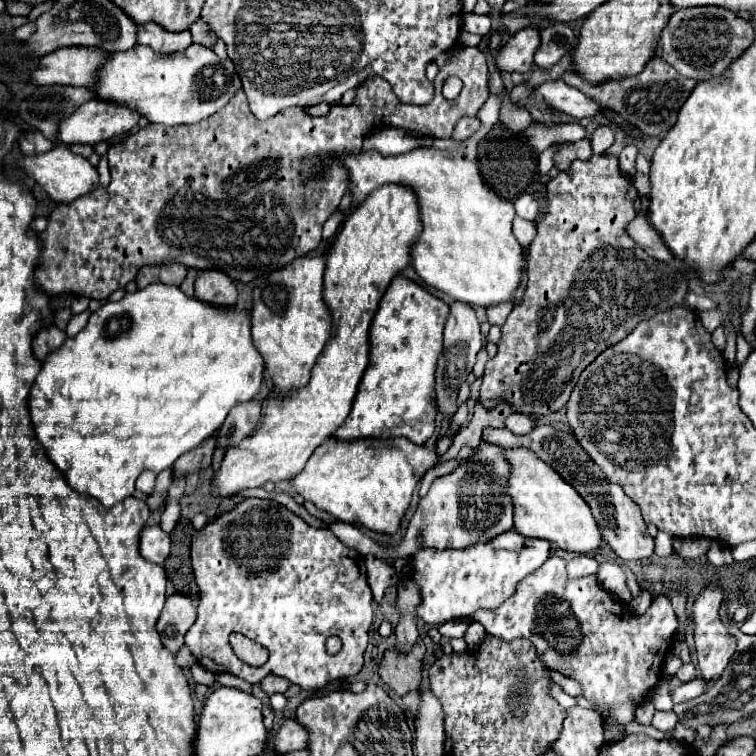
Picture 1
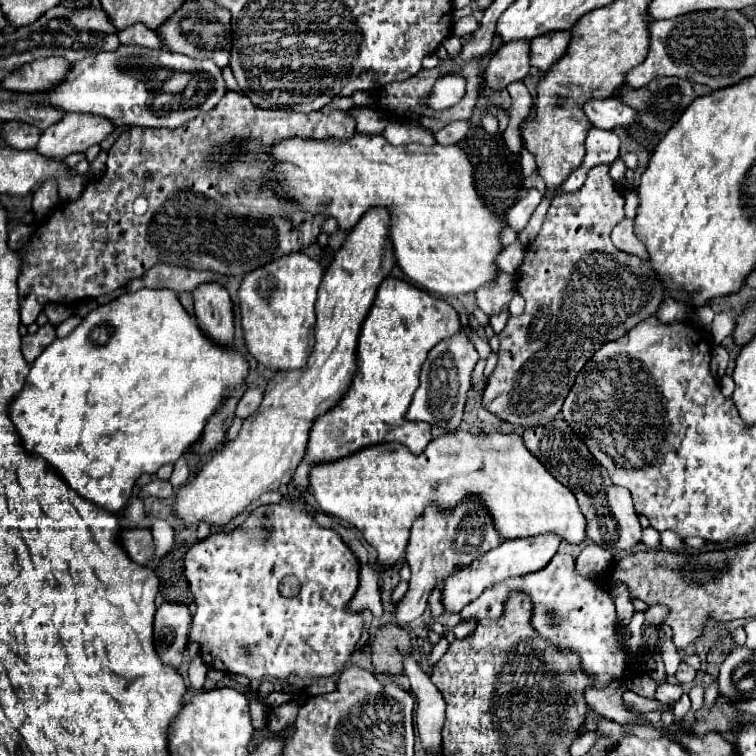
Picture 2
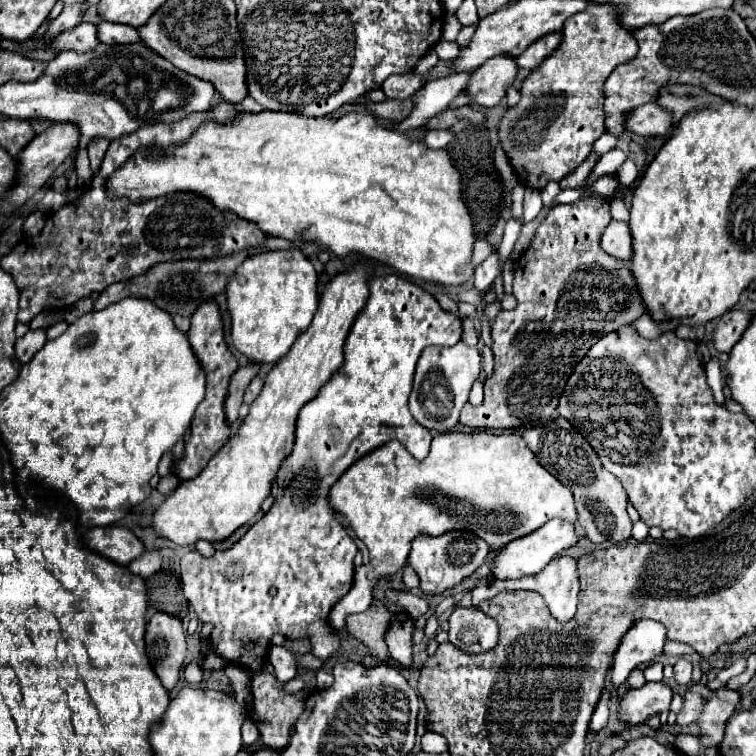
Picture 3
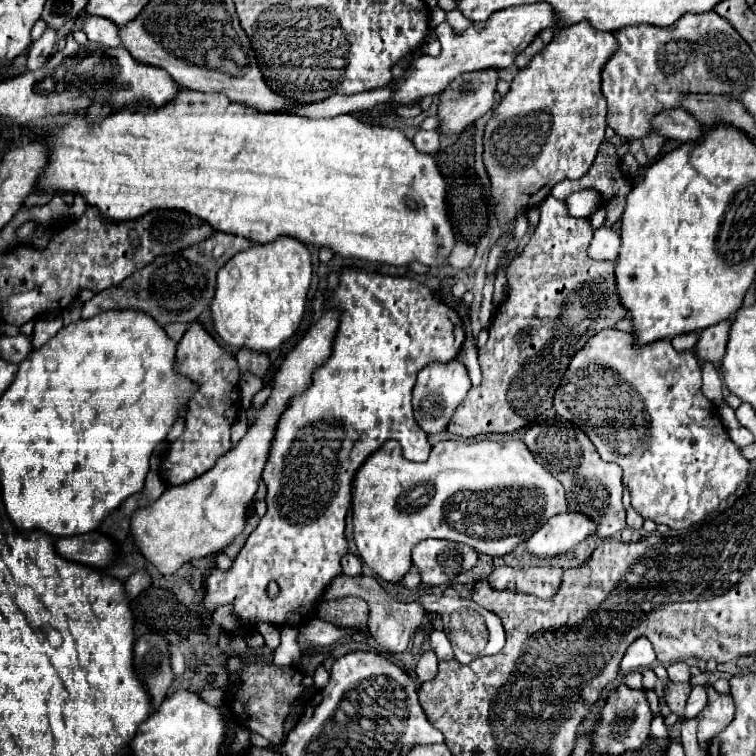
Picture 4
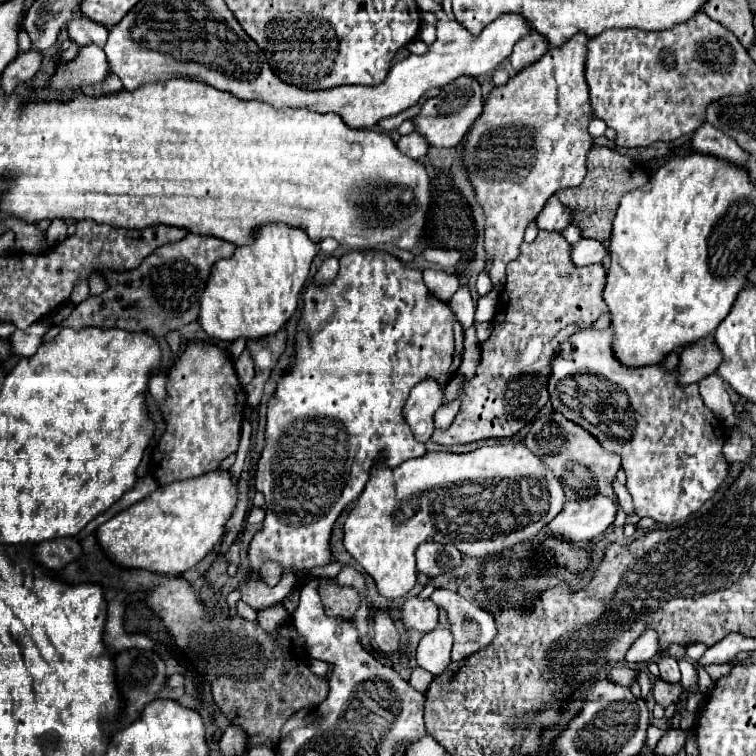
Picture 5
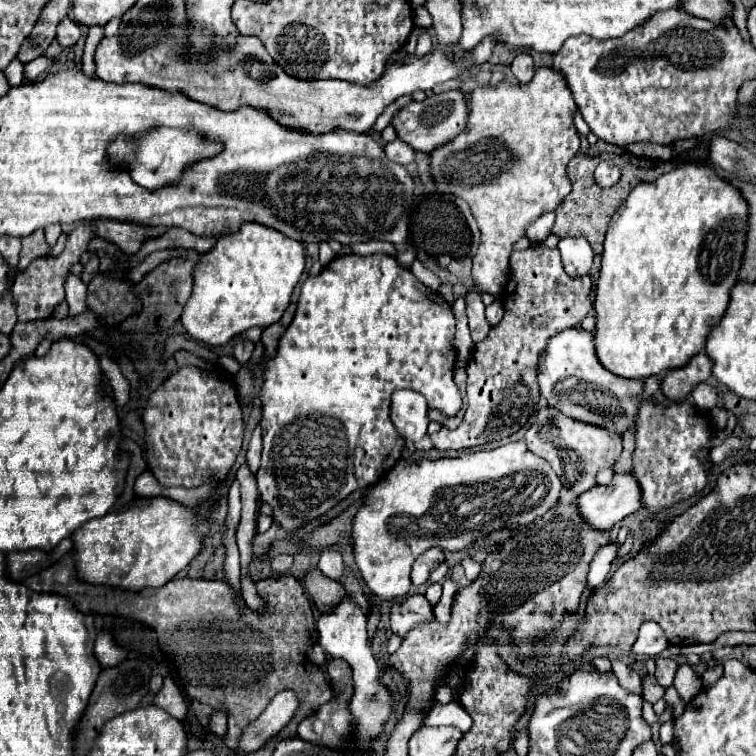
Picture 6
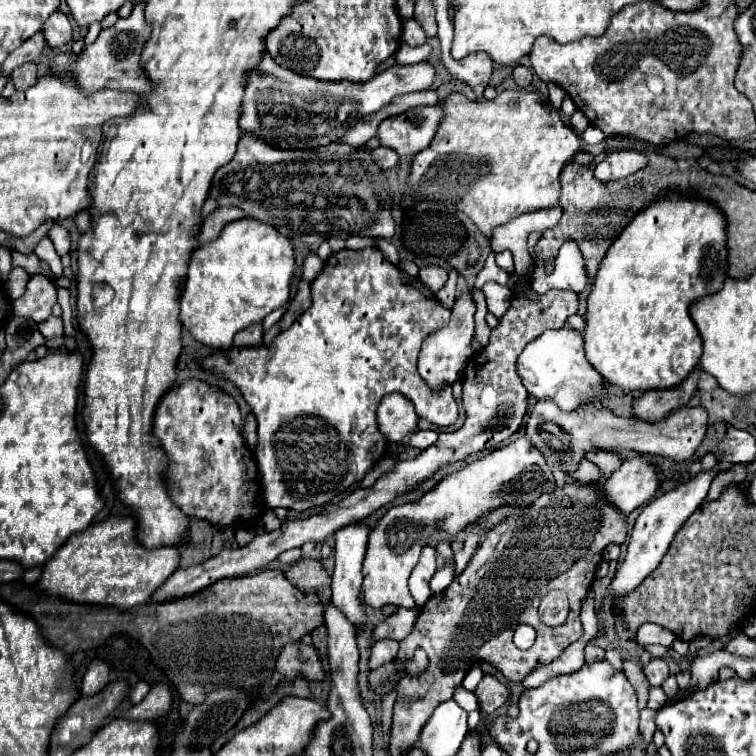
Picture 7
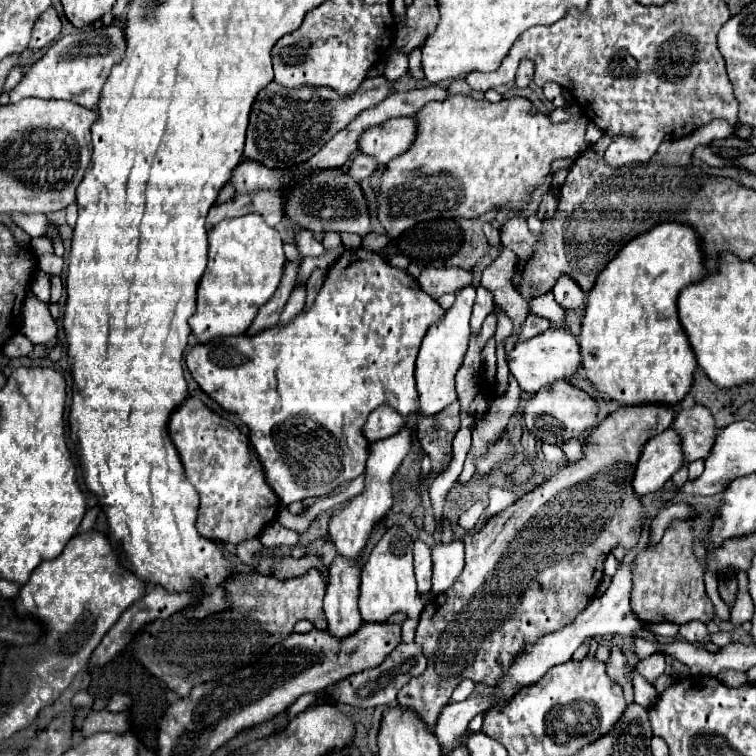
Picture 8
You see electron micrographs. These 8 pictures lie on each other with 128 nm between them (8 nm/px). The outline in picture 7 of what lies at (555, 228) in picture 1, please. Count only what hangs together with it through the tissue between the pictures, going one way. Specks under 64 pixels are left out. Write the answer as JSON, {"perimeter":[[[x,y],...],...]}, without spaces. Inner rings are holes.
{"perimeter":[[[532,288],[526,292],[520,292],[514,296],[510,302],[510,308],[506,314],[500,318],[500,324],[492,330],[488,346],[478,350],[472,356],[472,362],[464,370],[464,394],[462,394],[462,404],[466,410],[466,422],[460,430],[456,432],[442,432],[438,440],[422,450],[422,454],[414,460],[402,460],[396,464],[396,468],[382,478],[370,488],[358,488],[338,504],[328,504],[322,510],[316,510],[312,516],[304,520],[284,520],[282,526],[274,532],[264,532],[258,534],[248,546],[242,548],[224,548],[222,554],[216,554],[208,558],[206,562],[192,566],[188,570],[176,570],[152,596],[156,602],[164,602],[170,598],[194,594],[222,578],[234,578],[234,576],[244,576],[256,570],[266,568],[272,560],[278,558],[278,554],[290,550],[290,548],[302,548],[304,542],[314,540],[314,542],[324,542],[328,536],[336,534],[340,528],[354,524],[362,518],[366,518],[372,510],[384,506],[390,502],[396,494],[402,494],[410,488],[416,486],[416,482],[430,478],[442,464],[462,460],[468,454],[480,452],[480,450],[490,450],[500,446],[504,440],[508,440],[522,424],[522,418],[528,410],[528,390],[524,388],[522,380],[518,378],[514,366],[526,344],[536,340],[540,334],[544,334],[550,328],[562,328],[566,318],[570,314],[578,312],[578,294],[576,292],[566,292],[566,290],[548,290],[546,294],[536,294]]]}

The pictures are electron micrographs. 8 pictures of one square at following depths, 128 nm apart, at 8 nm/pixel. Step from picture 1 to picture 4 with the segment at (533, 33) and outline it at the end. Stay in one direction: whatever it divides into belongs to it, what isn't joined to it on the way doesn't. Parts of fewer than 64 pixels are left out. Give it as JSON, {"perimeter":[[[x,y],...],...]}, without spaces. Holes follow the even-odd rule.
{"perimeter":[[[478,70],[478,72],[468,72],[458,78],[454,78],[448,88],[440,94],[440,108],[438,108],[438,118],[442,120],[442,132],[444,134],[454,134],[462,132],[468,124],[476,122],[480,116],[484,116],[488,110],[494,106],[494,94],[496,86],[500,80],[500,70]]]}

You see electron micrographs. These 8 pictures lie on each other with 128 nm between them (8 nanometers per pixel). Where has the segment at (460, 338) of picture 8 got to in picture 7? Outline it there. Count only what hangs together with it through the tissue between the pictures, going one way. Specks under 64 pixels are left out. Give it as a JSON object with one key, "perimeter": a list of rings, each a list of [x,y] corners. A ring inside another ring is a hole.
{"perimeter":[[[468,294],[460,296],[452,308],[452,320],[446,328],[438,330],[436,336],[428,336],[422,344],[420,360],[418,360],[418,372],[422,378],[432,386],[440,388],[442,384],[452,384],[454,380],[462,378],[462,372],[472,358],[472,334],[474,334],[474,302]]]}

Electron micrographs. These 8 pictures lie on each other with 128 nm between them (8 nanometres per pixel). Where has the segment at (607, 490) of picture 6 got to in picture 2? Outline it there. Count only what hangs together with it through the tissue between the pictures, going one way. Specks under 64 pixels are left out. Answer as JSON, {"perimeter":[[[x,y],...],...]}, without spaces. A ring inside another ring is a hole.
{"perimeter":[[[542,534],[542,536],[534,536],[534,538],[522,538],[522,540],[504,540],[498,548],[482,554],[478,560],[472,560],[468,566],[456,568],[448,576],[448,580],[442,580],[444,614],[458,614],[470,600],[476,600],[480,596],[480,592],[484,592],[486,588],[490,588],[506,578],[524,576],[524,574],[542,570],[556,554],[560,540],[562,538],[556,534]]]}

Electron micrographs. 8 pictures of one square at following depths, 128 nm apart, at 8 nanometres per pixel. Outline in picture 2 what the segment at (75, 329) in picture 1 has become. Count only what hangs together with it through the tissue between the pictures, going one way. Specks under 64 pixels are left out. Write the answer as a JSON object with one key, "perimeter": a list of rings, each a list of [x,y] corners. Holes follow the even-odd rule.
{"perimeter":[[[70,316],[70,318],[64,320],[62,324],[58,324],[58,326],[56,326],[56,334],[58,334],[58,338],[68,336],[68,334],[70,334],[78,324],[80,324],[80,320],[82,320],[80,316]]]}

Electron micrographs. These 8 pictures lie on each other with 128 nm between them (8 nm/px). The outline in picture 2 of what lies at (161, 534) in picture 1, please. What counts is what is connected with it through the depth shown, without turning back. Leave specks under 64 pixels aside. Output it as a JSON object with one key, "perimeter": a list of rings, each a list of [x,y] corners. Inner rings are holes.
{"perimeter":[[[124,528],[122,530],[122,546],[130,558],[138,564],[150,564],[154,558],[154,538],[148,528]]]}

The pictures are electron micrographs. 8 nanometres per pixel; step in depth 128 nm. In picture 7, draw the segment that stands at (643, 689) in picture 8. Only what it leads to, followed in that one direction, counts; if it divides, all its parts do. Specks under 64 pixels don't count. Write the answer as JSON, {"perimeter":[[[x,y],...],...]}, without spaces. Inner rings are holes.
{"perimeter":[[[652,688],[650,690],[650,700],[648,700],[648,706],[650,708],[654,708],[654,710],[658,710],[658,708],[662,708],[664,706],[664,702],[666,702],[668,698],[666,698],[666,694],[664,694],[664,690],[662,688]]]}

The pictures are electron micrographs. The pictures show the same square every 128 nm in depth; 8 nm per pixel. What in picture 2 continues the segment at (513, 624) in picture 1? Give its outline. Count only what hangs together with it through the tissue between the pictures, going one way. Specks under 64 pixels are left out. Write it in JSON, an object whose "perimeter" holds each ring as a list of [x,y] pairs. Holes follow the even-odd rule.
{"perimeter":[[[556,554],[550,564],[530,576],[504,580],[480,598],[472,600],[462,608],[462,620],[500,620],[504,616],[504,600],[514,592],[526,592],[532,600],[534,612],[530,624],[534,630],[546,638],[546,642],[576,652],[580,658],[580,668],[592,680],[594,688],[606,688],[612,682],[628,682],[634,674],[642,670],[642,656],[632,654],[618,634],[618,616],[608,592],[594,580],[586,580],[576,574],[574,558],[570,554]],[[662,604],[650,606],[646,610],[646,624],[650,624],[656,630],[662,626],[662,622],[666,622],[666,616],[670,616],[670,610],[666,606],[662,606]]]}

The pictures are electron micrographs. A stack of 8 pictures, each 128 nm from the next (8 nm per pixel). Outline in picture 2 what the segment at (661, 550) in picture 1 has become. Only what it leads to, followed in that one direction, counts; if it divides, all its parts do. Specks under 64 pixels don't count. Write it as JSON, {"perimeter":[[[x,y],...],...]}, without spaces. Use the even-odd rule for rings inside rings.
{"perimeter":[[[644,528],[644,540],[642,540],[642,544],[648,546],[650,550],[662,548],[662,544],[660,544],[660,532],[654,530],[654,528]]]}

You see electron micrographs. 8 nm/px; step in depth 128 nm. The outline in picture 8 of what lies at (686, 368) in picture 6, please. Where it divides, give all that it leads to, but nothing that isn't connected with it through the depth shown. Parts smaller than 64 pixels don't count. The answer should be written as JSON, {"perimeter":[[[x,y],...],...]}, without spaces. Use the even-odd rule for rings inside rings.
{"perimeter":[[[678,404],[620,406],[586,438],[584,458],[580,462],[568,462],[558,468],[538,490],[490,518],[478,534],[462,538],[466,544],[466,566],[460,578],[444,594],[430,598],[420,614],[414,642],[428,658],[428,668],[398,692],[398,704],[404,710],[416,712],[428,728],[434,728],[440,708],[450,702],[454,688],[464,678],[494,686],[496,680],[502,678],[502,672],[510,668],[510,660],[514,660],[530,640],[538,640],[538,636],[546,636],[574,622],[596,594],[610,550],[614,546],[636,546],[638,542],[646,514],[630,486],[634,466],[646,440],[652,438],[652,434],[664,432],[678,410]]]}

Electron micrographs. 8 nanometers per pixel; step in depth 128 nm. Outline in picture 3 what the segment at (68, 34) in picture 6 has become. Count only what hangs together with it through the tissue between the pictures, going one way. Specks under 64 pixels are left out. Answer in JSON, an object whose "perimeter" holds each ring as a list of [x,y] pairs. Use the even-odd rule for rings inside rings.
{"perimeter":[[[98,22],[98,38],[102,44],[132,44],[140,42],[138,30],[126,24],[112,24],[112,22]]]}

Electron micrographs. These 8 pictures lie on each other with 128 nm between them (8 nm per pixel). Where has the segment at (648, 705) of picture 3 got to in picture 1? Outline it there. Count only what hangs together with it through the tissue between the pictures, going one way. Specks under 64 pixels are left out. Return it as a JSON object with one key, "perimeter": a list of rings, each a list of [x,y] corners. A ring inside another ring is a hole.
{"perimeter":[[[696,678],[696,680],[692,680],[692,682],[680,684],[680,686],[672,692],[672,700],[674,700],[674,702],[686,702],[686,700],[692,700],[692,698],[704,694],[706,688],[708,688],[708,680]]]}

